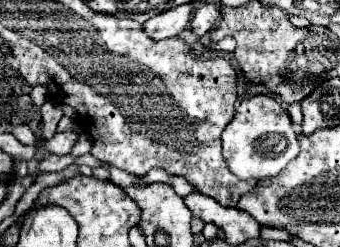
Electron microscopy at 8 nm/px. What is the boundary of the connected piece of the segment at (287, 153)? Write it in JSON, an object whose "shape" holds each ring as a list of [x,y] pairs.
{"shape":[[[268,95],[246,97],[238,105],[234,119],[222,133],[222,157],[226,159],[228,169],[238,179],[268,179],[278,175],[296,155],[300,153],[300,145],[296,133],[292,129],[292,121],[288,113]]]}

